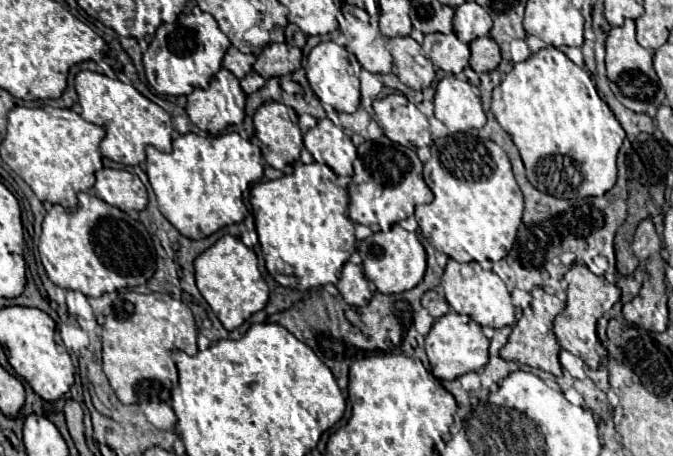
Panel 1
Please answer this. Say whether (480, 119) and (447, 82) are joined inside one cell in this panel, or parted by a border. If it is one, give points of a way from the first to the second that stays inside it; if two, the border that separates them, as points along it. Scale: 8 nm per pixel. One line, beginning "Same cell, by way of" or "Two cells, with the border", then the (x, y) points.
Same cell, by way of (477, 116), (454, 97)

